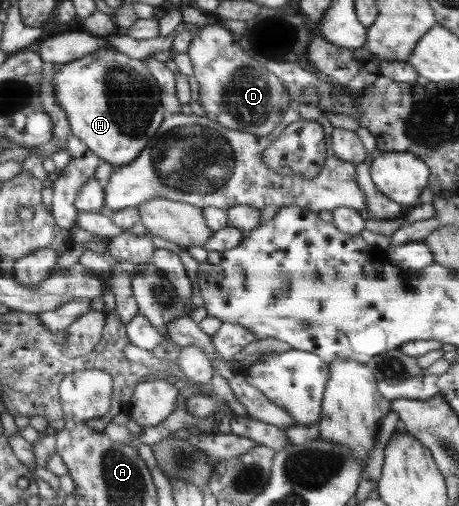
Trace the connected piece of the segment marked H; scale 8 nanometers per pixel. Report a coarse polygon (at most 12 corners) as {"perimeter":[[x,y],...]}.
{"perimeter":[[101,48],[51,82],[73,136],[131,163],[167,117],[141,59]]}

